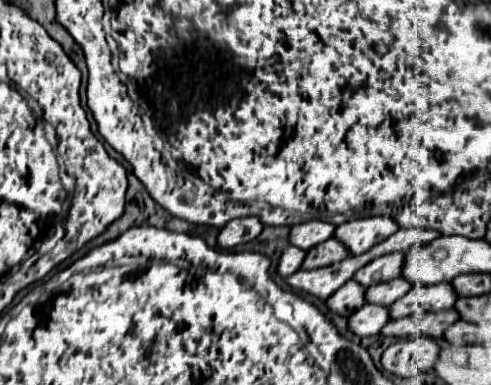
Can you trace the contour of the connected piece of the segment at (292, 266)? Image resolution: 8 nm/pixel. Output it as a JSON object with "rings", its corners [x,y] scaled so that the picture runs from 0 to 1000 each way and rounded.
{"rings":[[[587,639],[578,649],[578,665],[570,670],[570,686],[566,686],[566,706],[582,722],[582,717],[595,717],[599,706],[611,701],[615,681],[623,670],[623,655],[615,644],[603,644],[603,639]]]}

